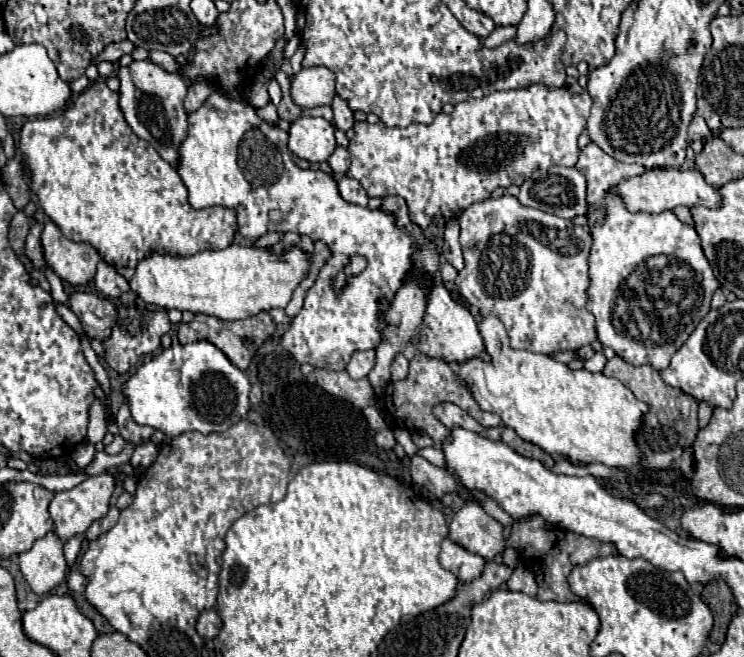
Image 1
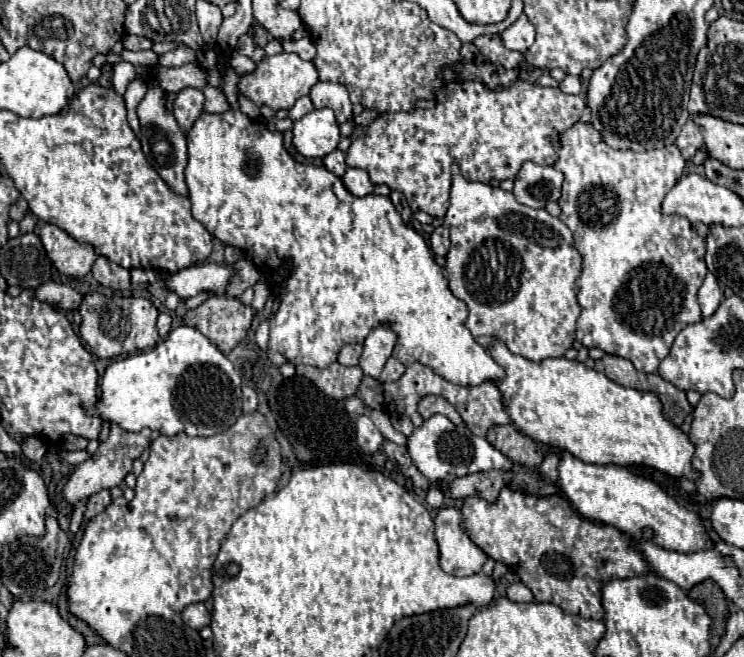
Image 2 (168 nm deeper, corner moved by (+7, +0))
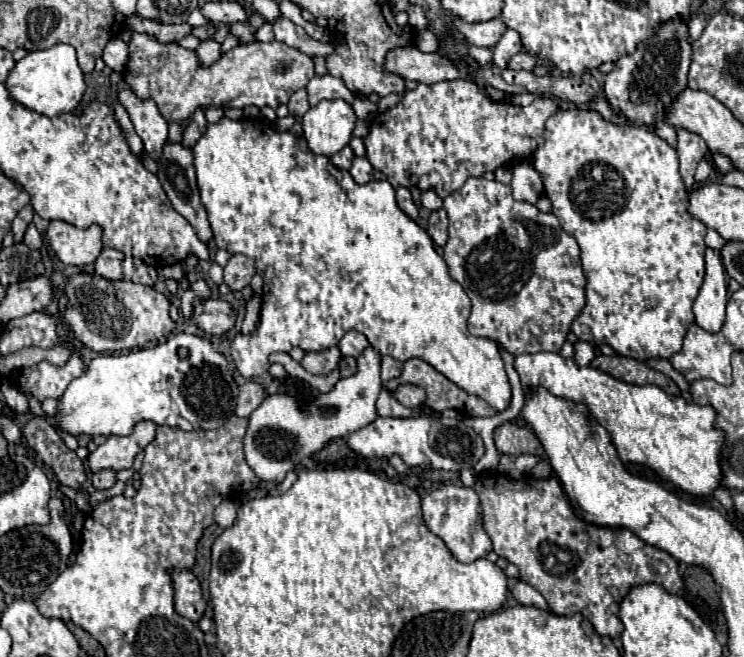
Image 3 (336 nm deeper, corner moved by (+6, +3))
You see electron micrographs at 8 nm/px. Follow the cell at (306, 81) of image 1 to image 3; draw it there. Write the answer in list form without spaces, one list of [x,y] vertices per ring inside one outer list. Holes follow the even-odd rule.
[[[134,32],[128,48],[130,56],[124,70],[126,84],[140,98],[152,98],[166,120],[176,120],[182,126],[190,120],[196,108],[206,108],[210,104],[222,108],[244,108],[252,104],[258,108],[270,106],[276,110],[280,104],[288,102],[292,92],[306,88],[306,84],[316,76],[310,56],[278,40],[268,44],[240,44],[220,56],[220,60],[210,68],[198,66],[192,50],[184,50],[178,44],[160,44],[148,34]]]

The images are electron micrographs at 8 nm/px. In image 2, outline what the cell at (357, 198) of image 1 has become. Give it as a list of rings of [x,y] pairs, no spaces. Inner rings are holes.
[[[349,167],[347,173],[343,175],[343,183],[357,197],[365,197],[365,195],[369,195],[373,191],[373,183],[369,181],[369,173],[365,169]]]

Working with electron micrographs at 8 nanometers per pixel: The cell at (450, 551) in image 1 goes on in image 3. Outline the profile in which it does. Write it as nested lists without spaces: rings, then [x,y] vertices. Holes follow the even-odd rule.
[[[454,484],[440,486],[422,498],[422,512],[424,512],[424,522],[430,528],[430,532],[434,532],[436,536],[444,540],[446,548],[452,552],[452,556],[458,562],[470,564],[478,558],[484,558],[492,550],[492,542],[482,528],[480,502],[472,488],[454,486]]]

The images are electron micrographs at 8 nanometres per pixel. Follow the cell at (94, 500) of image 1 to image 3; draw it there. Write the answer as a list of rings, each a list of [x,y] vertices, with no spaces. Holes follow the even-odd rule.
[[[138,422],[130,436],[110,436],[88,456],[86,464],[90,474],[102,472],[106,468],[114,472],[132,468],[134,456],[154,440],[154,432],[156,432],[154,422]]]

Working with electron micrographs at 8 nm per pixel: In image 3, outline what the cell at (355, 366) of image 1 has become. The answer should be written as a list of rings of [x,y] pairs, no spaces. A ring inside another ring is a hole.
[[[354,330],[346,332],[344,338],[338,342],[338,348],[340,348],[342,356],[354,356],[354,358],[360,356],[366,346],[368,346],[366,336],[360,334],[360,332],[354,332]]]

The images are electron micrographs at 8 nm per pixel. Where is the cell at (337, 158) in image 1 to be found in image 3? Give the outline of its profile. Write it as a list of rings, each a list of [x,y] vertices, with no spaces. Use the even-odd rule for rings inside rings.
[[[346,146],[346,148],[342,148],[340,152],[336,152],[334,156],[330,156],[330,162],[332,162],[336,168],[340,168],[340,170],[348,170],[350,164],[352,164],[352,158],[354,158],[354,152],[352,152],[350,146]]]

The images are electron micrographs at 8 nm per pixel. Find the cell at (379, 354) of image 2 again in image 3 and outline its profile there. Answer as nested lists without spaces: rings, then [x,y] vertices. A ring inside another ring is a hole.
[[[368,346],[358,356],[356,376],[338,380],[332,392],[320,394],[306,408],[298,406],[298,400],[288,394],[268,396],[250,416],[250,424],[244,436],[244,454],[248,466],[264,482],[282,482],[286,472],[292,470],[302,456],[318,452],[328,440],[342,438],[350,432],[376,420],[376,398],[382,390],[380,380],[380,352]]]

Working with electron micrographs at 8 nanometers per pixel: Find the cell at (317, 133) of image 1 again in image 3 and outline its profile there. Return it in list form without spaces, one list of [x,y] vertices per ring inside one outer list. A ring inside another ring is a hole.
[[[320,100],[302,116],[302,130],[314,154],[332,156],[342,150],[354,130],[356,114],[344,100]]]

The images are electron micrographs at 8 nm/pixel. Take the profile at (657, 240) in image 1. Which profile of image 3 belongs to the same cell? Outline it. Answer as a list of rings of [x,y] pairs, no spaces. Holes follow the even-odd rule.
[[[566,108],[548,118],[546,130],[542,134],[544,144],[534,152],[532,164],[538,172],[544,176],[544,186],[546,186],[546,196],[552,200],[552,212],[560,220],[560,226],[576,238],[580,246],[580,258],[582,258],[582,270],[586,276],[586,306],[582,308],[582,314],[572,322],[572,332],[578,336],[578,340],[590,342],[590,344],[608,344],[614,348],[616,354],[628,356],[634,360],[648,362],[652,358],[670,358],[674,352],[682,348],[682,340],[686,334],[686,328],[694,324],[694,314],[692,314],[692,304],[698,296],[698,290],[704,280],[704,234],[706,226],[700,220],[694,220],[686,212],[686,186],[684,180],[678,172],[678,154],[674,146],[666,144],[660,136],[646,128],[630,128],[630,126],[620,126],[620,124],[610,124],[610,120],[602,120],[598,112],[594,110],[584,110],[584,108]]]

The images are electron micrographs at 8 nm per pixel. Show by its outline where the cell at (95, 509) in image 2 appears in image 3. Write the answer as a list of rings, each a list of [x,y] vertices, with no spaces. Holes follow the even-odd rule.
[[[102,470],[92,476],[92,486],[96,490],[108,490],[114,486],[114,482],[116,482],[116,474],[112,470]]]

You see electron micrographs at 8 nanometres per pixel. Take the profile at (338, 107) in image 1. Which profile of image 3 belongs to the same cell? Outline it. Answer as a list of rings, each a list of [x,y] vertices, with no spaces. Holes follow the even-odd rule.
[[[330,74],[314,76],[308,82],[306,90],[308,90],[308,102],[310,102],[310,106],[318,104],[320,100],[336,100],[336,98],[342,98],[348,104],[354,102],[354,94],[342,84],[342,80],[330,76]]]

